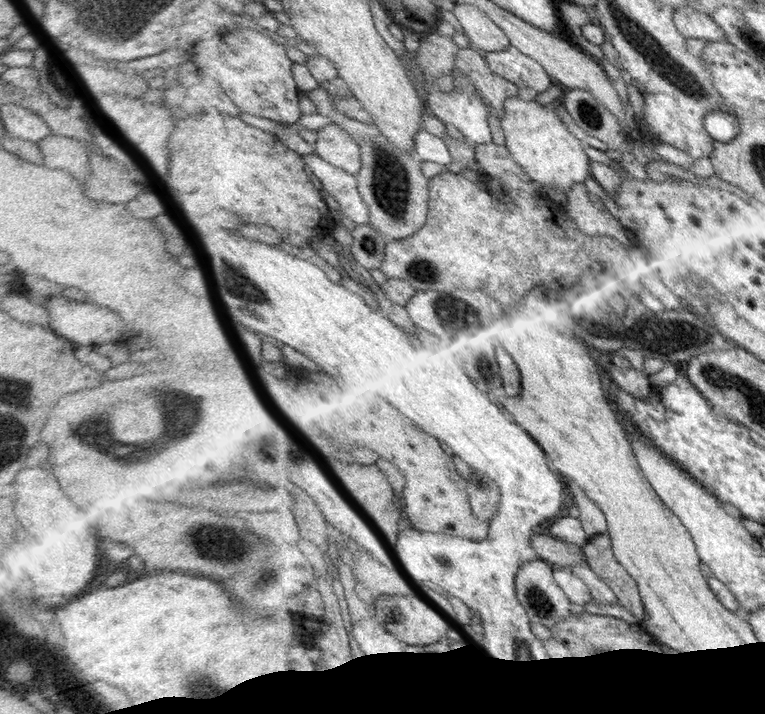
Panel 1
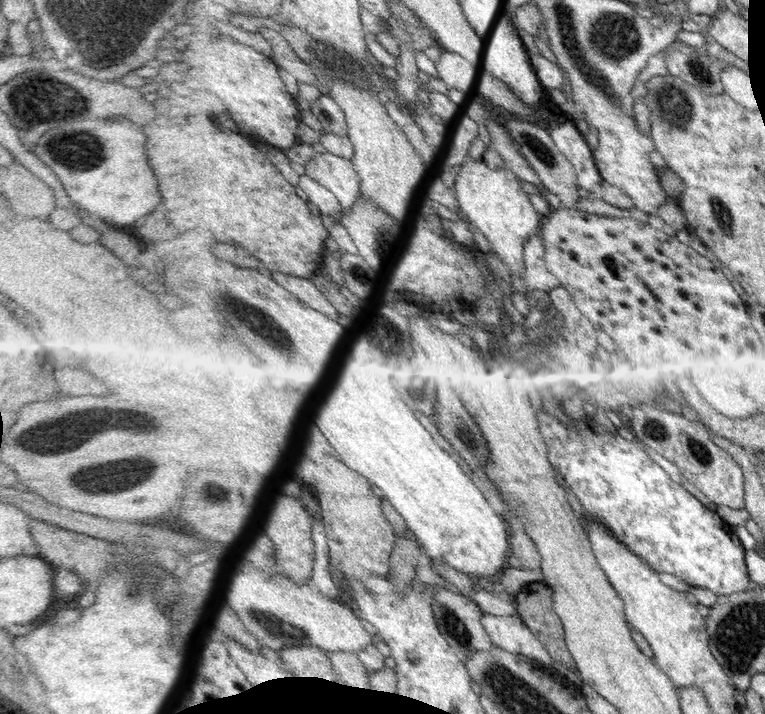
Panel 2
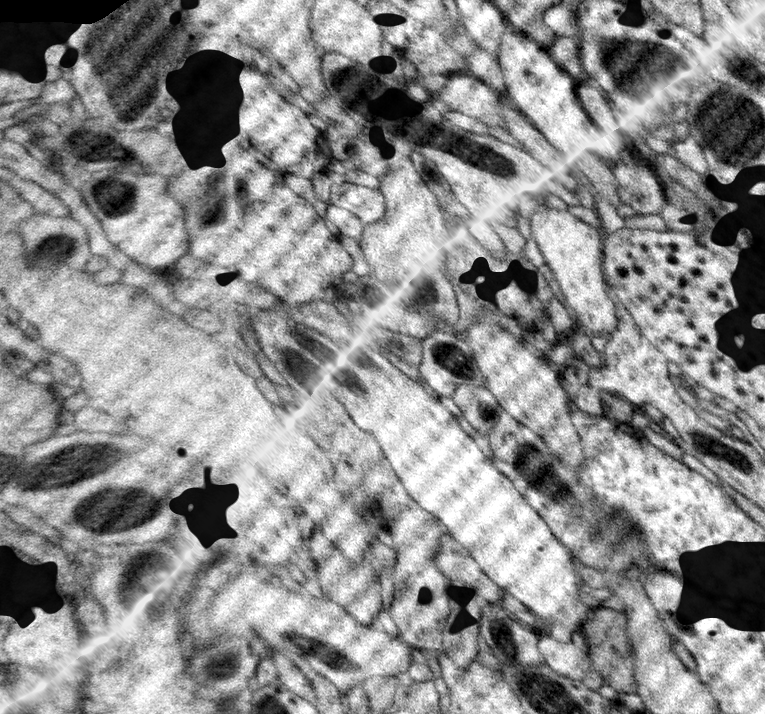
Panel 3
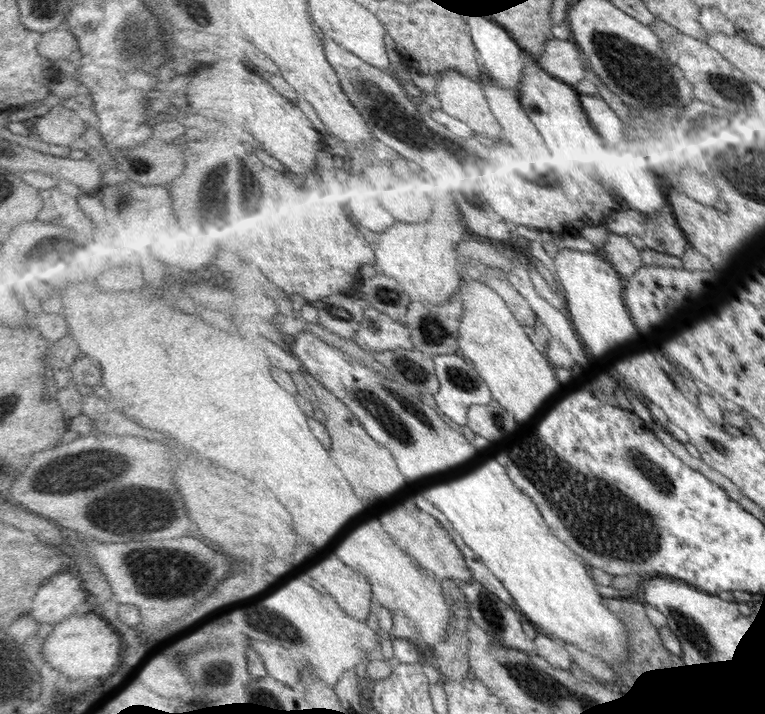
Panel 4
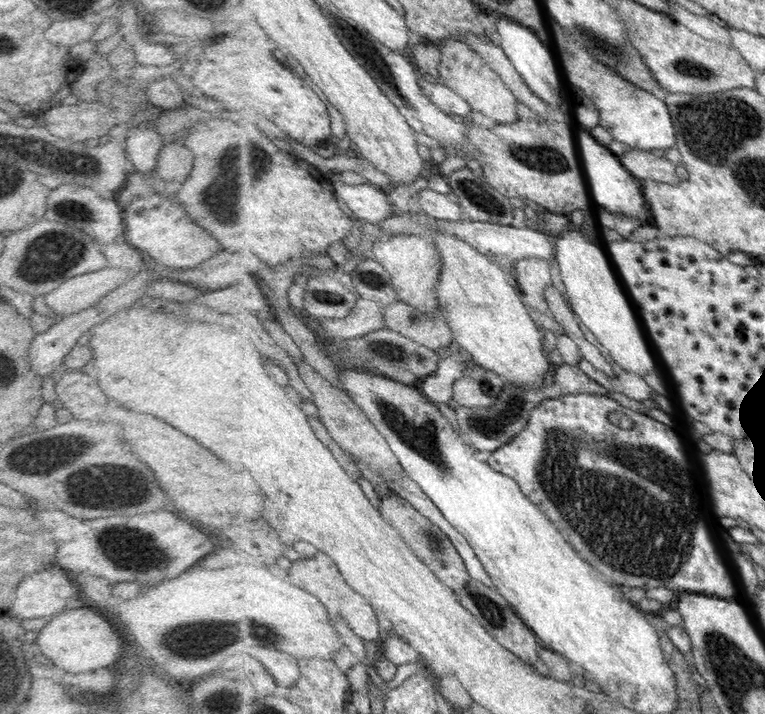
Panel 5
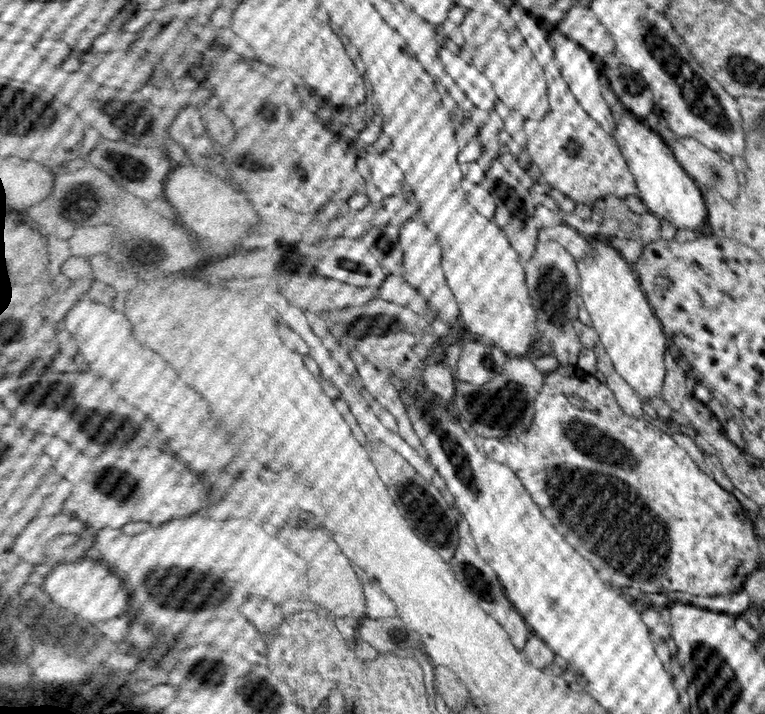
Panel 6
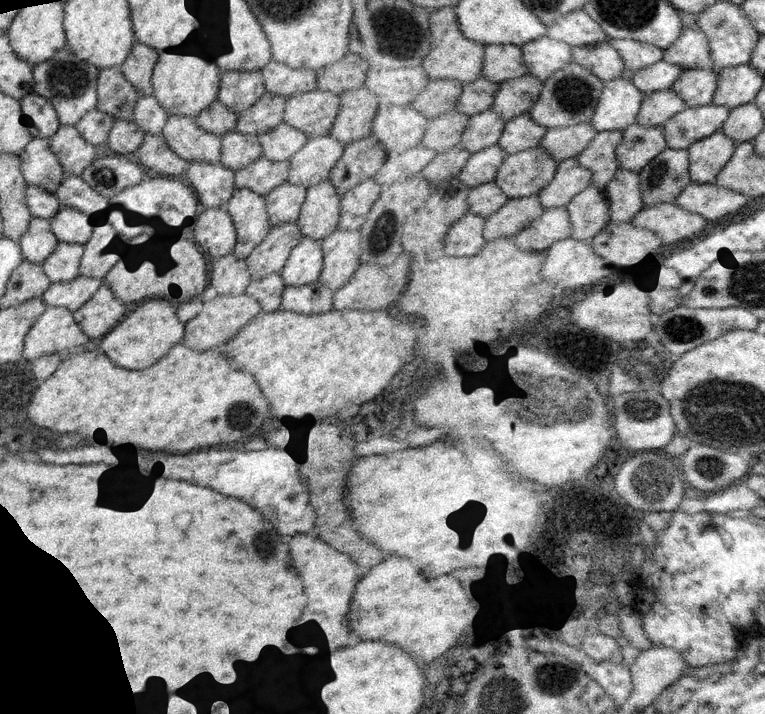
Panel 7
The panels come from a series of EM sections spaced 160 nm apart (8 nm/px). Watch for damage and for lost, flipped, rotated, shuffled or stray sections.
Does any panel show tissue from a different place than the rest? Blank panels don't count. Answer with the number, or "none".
7

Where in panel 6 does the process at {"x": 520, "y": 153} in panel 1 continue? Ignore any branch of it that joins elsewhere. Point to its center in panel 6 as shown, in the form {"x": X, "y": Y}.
{"x": 616, "y": 300}

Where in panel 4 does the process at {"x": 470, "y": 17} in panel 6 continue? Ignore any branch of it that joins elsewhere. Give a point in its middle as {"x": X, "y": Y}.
{"x": 461, "y": 97}

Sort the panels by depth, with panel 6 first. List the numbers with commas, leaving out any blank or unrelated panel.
6, 5, 4, 3, 2, 1

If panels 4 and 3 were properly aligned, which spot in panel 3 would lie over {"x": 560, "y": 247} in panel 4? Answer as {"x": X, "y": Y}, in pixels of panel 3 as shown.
{"x": 542, "y": 221}

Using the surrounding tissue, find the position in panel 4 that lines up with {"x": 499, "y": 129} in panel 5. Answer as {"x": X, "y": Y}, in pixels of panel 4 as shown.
{"x": 485, "y": 154}

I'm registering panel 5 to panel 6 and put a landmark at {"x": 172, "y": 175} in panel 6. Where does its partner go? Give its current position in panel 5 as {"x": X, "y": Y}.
{"x": 138, "y": 224}

